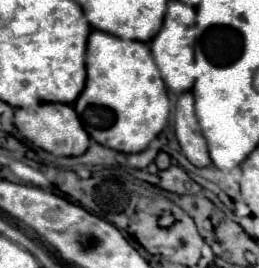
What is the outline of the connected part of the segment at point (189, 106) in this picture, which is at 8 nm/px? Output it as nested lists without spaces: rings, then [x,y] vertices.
[[[190,92],[180,95],[176,104],[174,131],[182,154],[194,166],[208,166],[212,163],[206,139],[198,130],[198,120],[195,114],[195,100]]]

